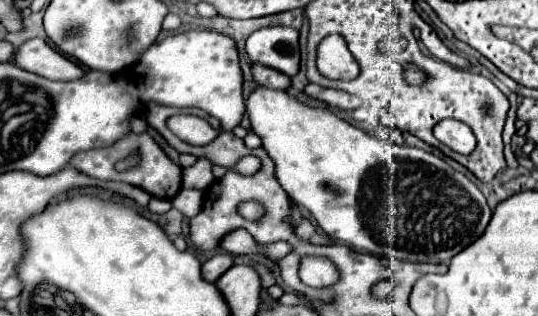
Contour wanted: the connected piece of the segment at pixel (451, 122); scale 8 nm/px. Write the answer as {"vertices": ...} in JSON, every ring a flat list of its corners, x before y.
{"vertices":[[443,119,435,125,435,137,447,145,449,149,461,153,461,155,469,155,473,151,473,147,477,145,475,141,475,135,473,131,461,123,461,121,455,121,455,119]]}

